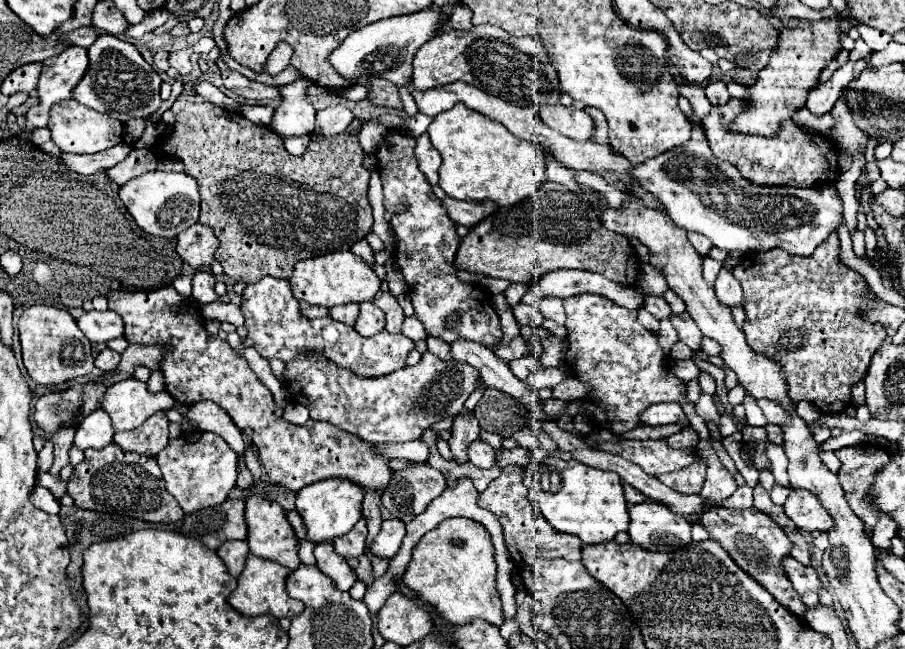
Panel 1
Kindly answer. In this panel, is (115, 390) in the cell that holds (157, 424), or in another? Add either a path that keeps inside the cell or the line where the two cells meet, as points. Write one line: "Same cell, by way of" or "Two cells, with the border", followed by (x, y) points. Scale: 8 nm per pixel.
Two cells, with the border (115, 432), (136, 429), (154, 413), (164, 411)

